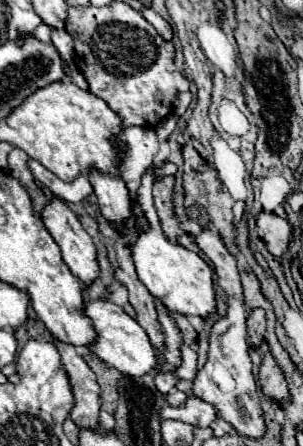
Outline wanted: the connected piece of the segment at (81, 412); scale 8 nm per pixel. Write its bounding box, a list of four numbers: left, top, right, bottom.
[55,340,101,430]

